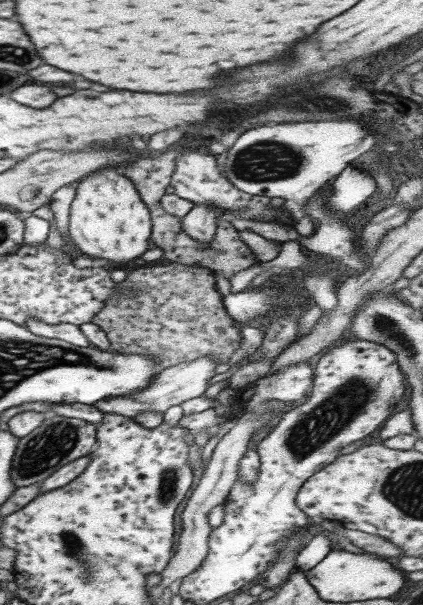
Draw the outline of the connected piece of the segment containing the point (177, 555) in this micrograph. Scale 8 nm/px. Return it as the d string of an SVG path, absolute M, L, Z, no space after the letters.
M265 401L261 406L255 409L251 409L247 413L242 413L238 422L229 429L218 440L216 446L213 448L209 462L207 463L202 477L200 478L197 486L193 488L191 496L187 498L186 506L181 513L181 532L179 532L179 538L177 538L177 544L171 551L171 558L167 561L167 564L163 567L161 572L158 572L161 580L157 583L157 587L160 589L173 588L174 585L181 580L181 578L191 574L197 566L201 564L201 561L205 558L208 551L208 536L212 531L212 526L208 523L207 513L213 506L217 506L224 502L224 498L227 497L229 489L233 486L233 483L238 478L238 464L241 457L247 450L247 444L253 433L262 426L260 421L260 414L268 407L282 408L283 402L281 401Z

